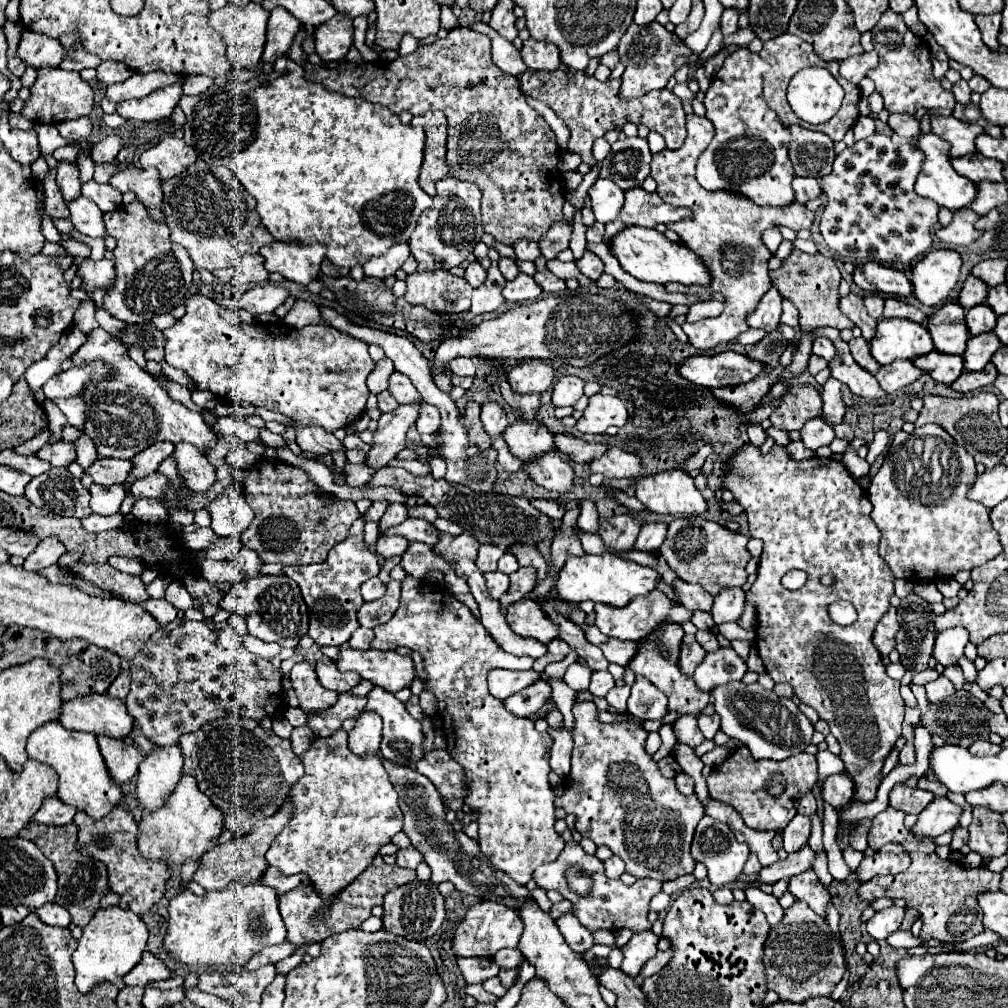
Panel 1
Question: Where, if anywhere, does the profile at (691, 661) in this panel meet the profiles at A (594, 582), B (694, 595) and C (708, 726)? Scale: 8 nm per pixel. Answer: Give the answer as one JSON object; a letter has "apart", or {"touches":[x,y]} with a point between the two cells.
{"A":"apart","B":"apart","C":"apart"}

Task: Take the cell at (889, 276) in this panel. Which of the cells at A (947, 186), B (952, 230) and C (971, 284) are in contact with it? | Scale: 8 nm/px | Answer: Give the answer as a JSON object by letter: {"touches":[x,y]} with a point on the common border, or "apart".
{"A":"apart","B":"apart","C":"apart"}

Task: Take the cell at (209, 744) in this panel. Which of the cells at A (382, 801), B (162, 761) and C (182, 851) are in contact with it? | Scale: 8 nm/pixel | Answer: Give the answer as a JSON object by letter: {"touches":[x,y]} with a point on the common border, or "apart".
{"A":{"touches":[296,781]},"B":{"touches":[182,756]},"C":{"touches":[206,797]}}

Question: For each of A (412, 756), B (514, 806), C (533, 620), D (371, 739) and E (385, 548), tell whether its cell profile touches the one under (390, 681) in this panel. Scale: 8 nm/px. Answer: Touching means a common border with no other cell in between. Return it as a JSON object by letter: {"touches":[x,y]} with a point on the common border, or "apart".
{"A":{"touches":[385,689]},"B":{"touches":[381,649]},"C":"apart","D":"apart","E":"apart"}

